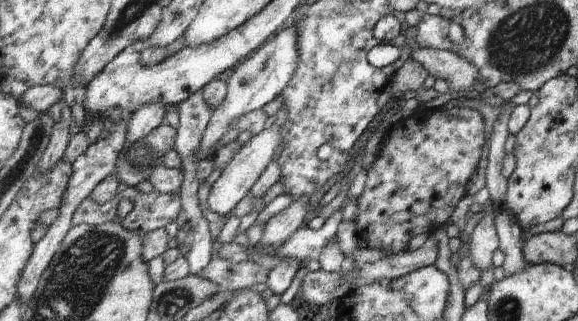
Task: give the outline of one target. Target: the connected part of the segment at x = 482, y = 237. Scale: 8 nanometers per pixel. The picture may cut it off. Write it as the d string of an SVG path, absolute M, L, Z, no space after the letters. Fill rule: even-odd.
M484 202L481 206L481 218L469 238L469 256L474 267L484 271L493 268L491 257L494 250L499 249L499 243L493 226L495 207L490 202Z

